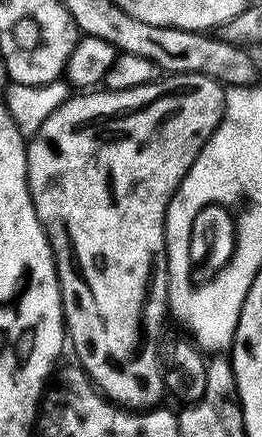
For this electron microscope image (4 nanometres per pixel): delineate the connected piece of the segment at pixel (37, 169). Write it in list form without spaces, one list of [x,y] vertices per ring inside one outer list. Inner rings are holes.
[[[174,73],[168,74],[166,77],[160,78],[154,83],[146,83],[145,85],[137,85],[133,89],[125,89],[118,92],[114,96],[115,103],[111,103],[113,99],[112,92],[106,89],[95,89],[90,93],[79,93],[76,97],[68,98],[66,102],[60,104],[58,108],[40,125],[40,129],[36,132],[33,138],[26,144],[27,148],[27,188],[31,194],[31,204],[35,207],[35,212],[39,218],[39,223],[43,226],[43,230],[47,232],[47,239],[51,242],[51,253],[55,256],[55,271],[59,274],[59,295],[63,299],[63,317],[65,320],[65,335],[71,343],[75,346],[75,355],[78,366],[86,371],[87,376],[91,382],[95,384],[96,388],[106,398],[110,399],[112,403],[118,405],[123,409],[151,409],[156,406],[155,403],[162,395],[165,395],[165,375],[161,370],[159,372],[159,334],[163,331],[163,318],[168,318],[169,304],[167,302],[167,236],[165,228],[167,226],[167,207],[171,203],[171,198],[175,196],[175,191],[181,185],[181,181],[189,173],[189,169],[193,165],[193,161],[197,161],[197,157],[201,153],[201,149],[209,141],[209,137],[217,129],[217,125],[223,119],[223,96],[225,94],[224,84],[219,83],[216,79],[210,79],[207,75],[176,75]]]

